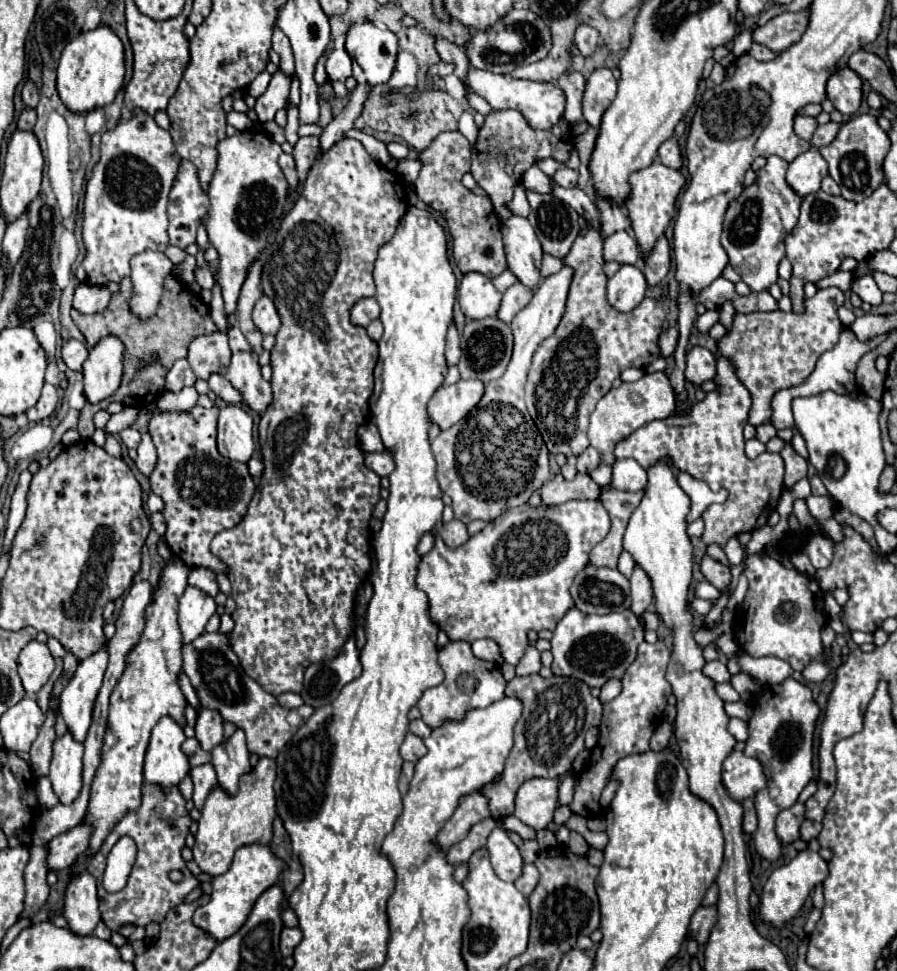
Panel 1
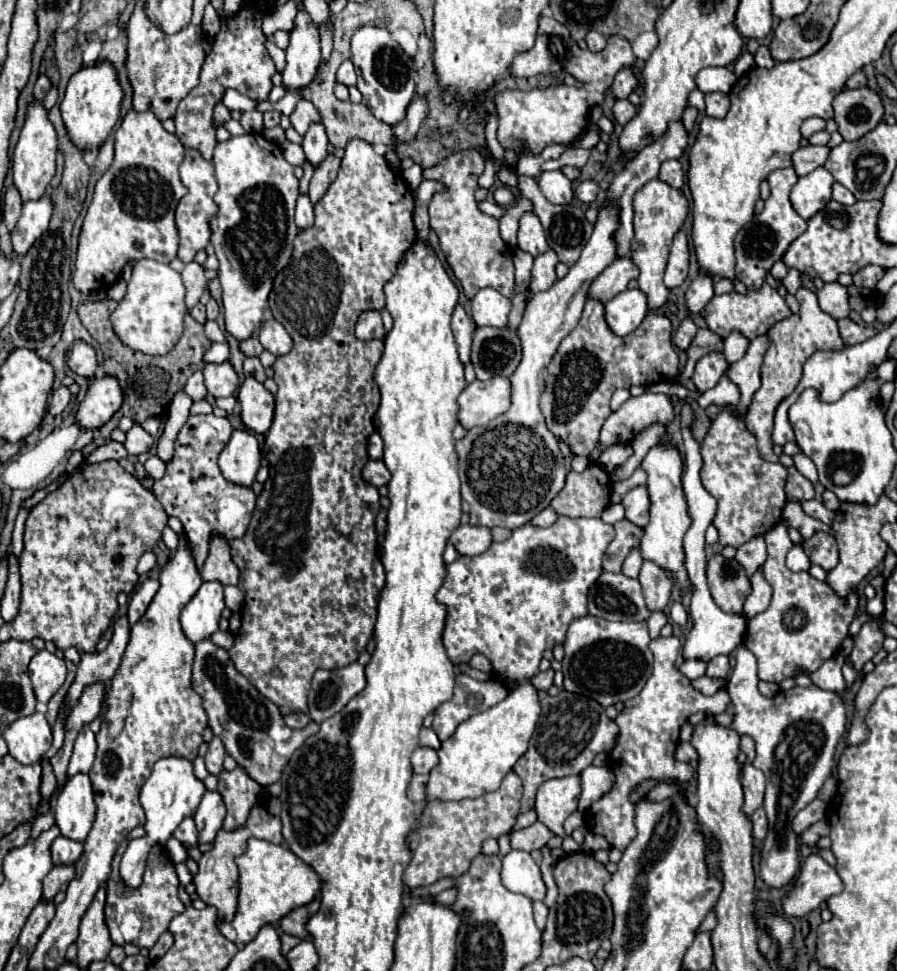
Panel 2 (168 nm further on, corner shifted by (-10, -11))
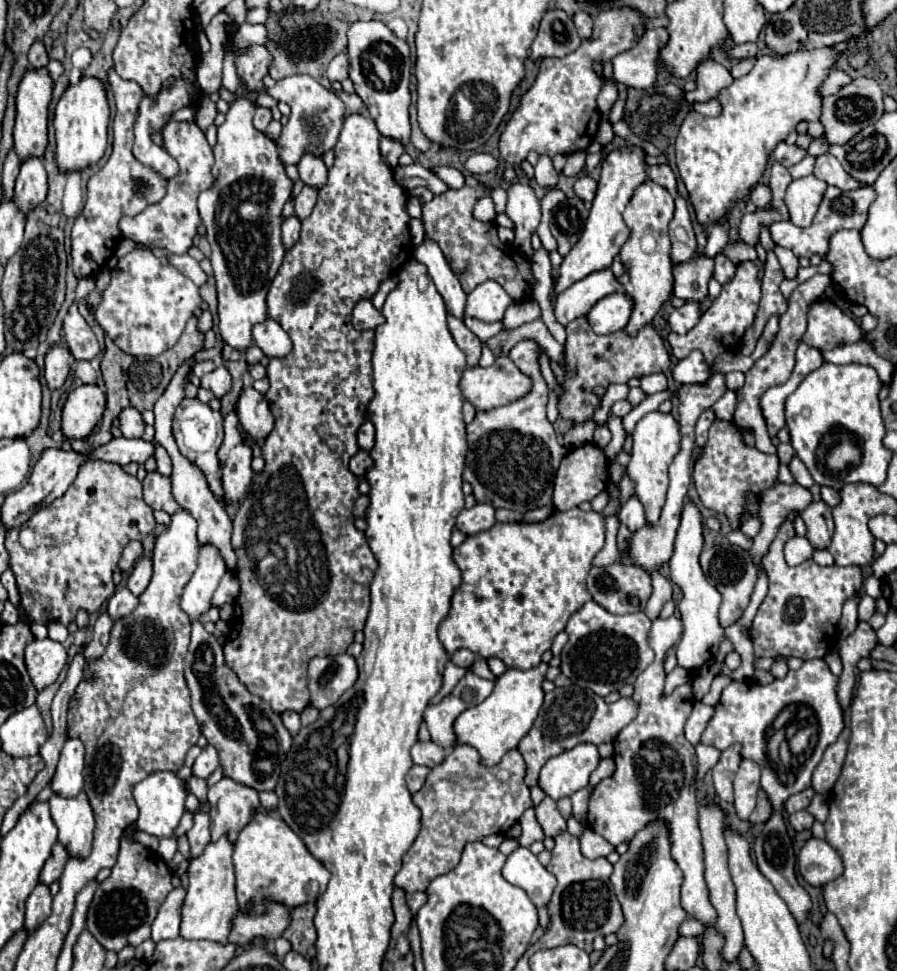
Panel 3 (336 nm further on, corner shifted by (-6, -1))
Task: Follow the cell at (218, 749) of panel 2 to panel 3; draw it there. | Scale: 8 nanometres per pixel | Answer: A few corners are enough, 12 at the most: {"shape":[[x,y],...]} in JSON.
{"shape":[[206,746],[194,760],[192,776],[208,778],[220,766],[218,754]]}

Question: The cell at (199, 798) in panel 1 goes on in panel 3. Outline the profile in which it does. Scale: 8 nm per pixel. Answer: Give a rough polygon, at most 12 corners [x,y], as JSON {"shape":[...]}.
{"shape":[[208,802],[194,816],[188,830],[190,856],[198,858],[210,844]]}

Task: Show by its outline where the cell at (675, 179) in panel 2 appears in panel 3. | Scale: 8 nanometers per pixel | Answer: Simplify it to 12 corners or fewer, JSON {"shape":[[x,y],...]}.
{"shape":[[666,164],[650,166],[652,182],[676,194],[676,178]]}

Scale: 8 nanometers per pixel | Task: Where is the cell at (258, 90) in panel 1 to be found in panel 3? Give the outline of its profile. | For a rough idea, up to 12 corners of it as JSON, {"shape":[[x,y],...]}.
{"shape":[[310,76],[266,92],[292,110],[276,140],[284,166],[336,146],[346,106]]}

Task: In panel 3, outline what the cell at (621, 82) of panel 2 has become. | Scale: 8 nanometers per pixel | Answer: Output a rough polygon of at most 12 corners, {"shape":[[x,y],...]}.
{"shape":[[650,28],[618,54],[614,78],[648,90],[658,78],[666,28]]}

